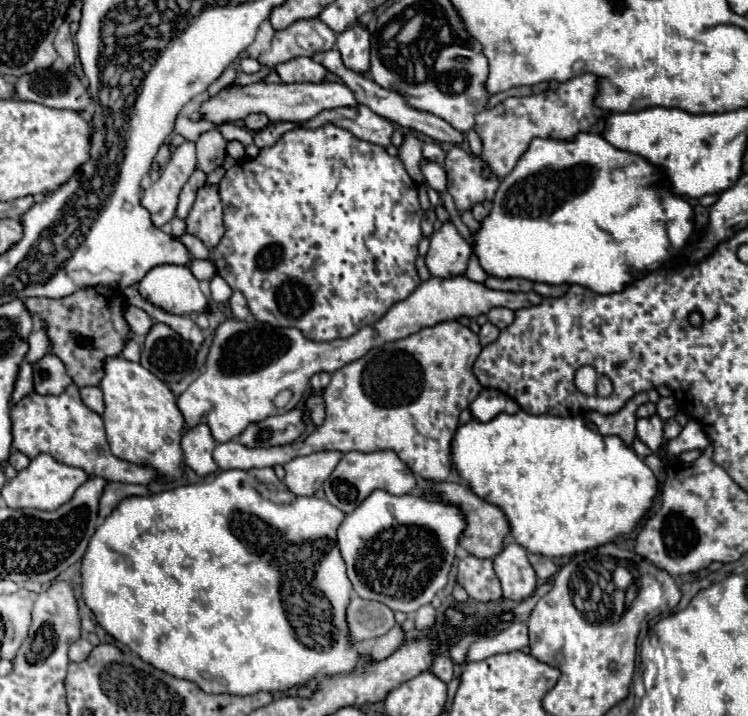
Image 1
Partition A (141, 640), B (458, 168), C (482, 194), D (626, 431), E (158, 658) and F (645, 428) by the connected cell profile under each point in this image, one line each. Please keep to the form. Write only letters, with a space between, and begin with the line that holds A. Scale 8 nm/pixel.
A E
B C
D
F

